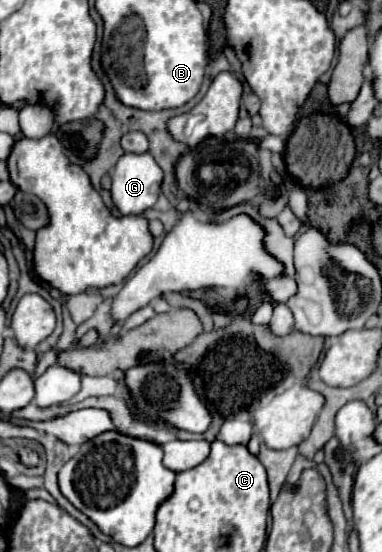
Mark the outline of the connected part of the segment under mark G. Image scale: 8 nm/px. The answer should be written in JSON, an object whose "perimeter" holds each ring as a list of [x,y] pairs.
{"perimeter":[[[149,152],[123,154],[113,170],[111,198],[123,216],[153,208],[161,192],[163,170]]]}

